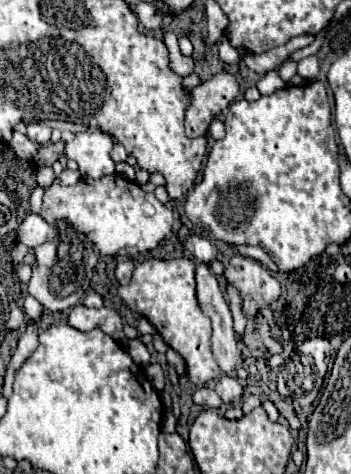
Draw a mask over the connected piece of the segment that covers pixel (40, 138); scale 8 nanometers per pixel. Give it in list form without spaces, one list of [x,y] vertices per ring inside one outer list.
[[[34,122],[28,124],[28,138],[36,144],[48,144],[50,142],[50,134],[52,134],[52,128],[44,122]]]

